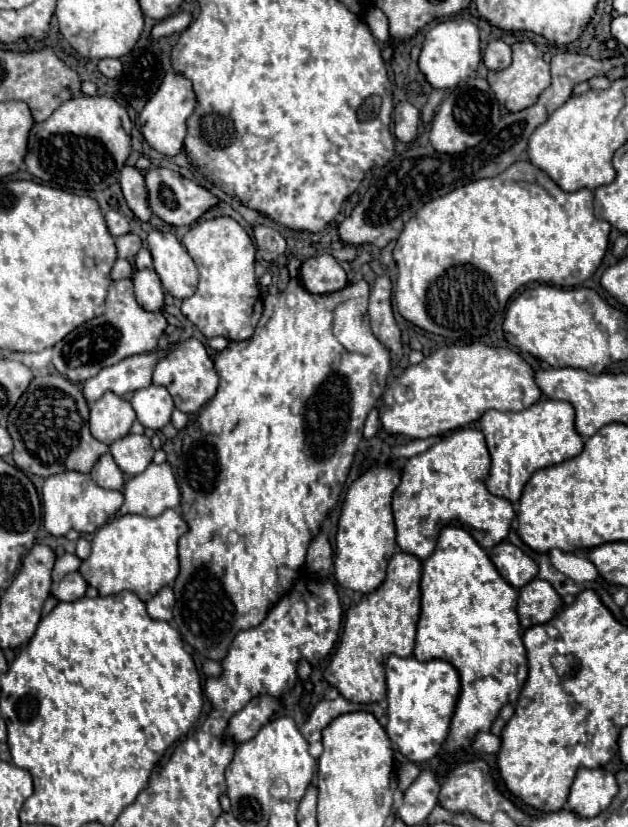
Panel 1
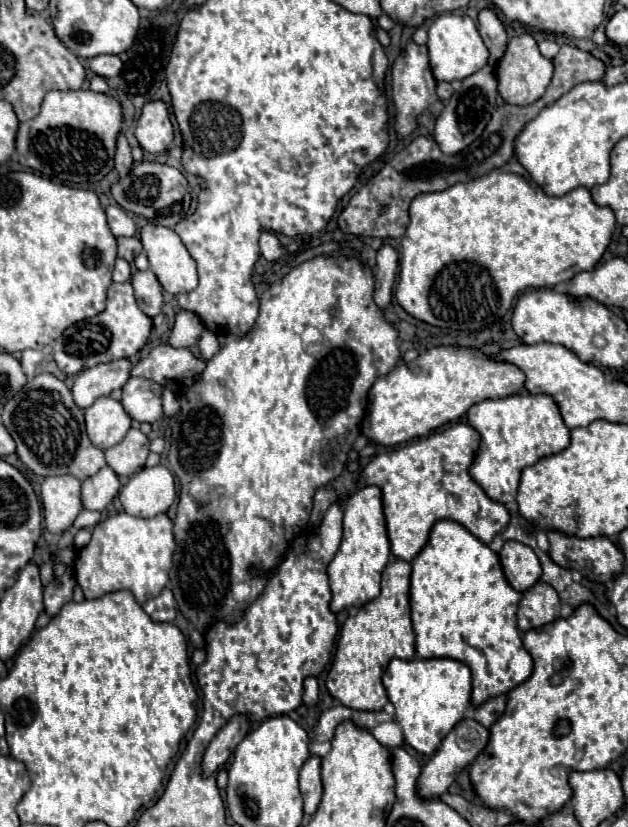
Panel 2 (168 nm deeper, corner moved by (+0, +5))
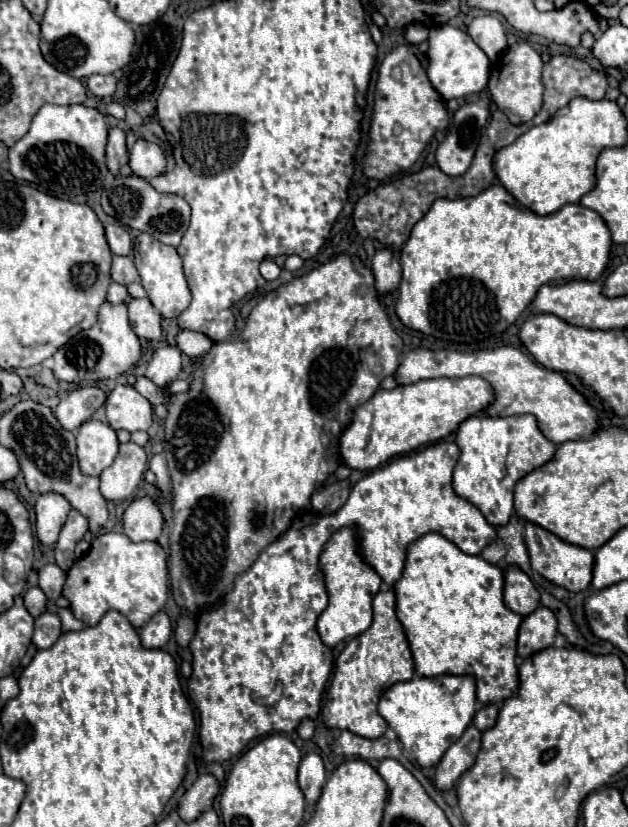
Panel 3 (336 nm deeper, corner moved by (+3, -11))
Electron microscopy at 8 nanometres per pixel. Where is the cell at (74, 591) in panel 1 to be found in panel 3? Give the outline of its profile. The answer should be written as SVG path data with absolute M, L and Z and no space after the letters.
M44 612L36 618L36 624L34 624L34 638L32 642L44 650L44 648L50 648L58 636L62 634L62 624L60 624L60 616L56 612Z

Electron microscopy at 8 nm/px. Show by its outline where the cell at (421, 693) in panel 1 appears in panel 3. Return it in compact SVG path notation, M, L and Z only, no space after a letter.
M444 676L454 680L454 688L436 678L412 678L408 682L392 684L380 698L378 712L398 734L404 750L414 756L422 768L432 768L440 762L444 752L464 734L476 712L476 684L472 676Z

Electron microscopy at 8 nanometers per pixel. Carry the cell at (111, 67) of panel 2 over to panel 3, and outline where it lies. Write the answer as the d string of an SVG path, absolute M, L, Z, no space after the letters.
M94 74L94 76L88 78L88 88L90 88L90 92L92 92L94 96L98 96L98 98L108 98L108 96L112 96L114 90L116 90L116 78L114 78L112 74L106 74L106 76Z

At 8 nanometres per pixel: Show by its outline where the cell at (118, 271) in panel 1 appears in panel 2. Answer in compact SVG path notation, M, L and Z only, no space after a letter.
M117 258L113 268L113 282L127 282L129 278L131 278L131 266L125 260Z

